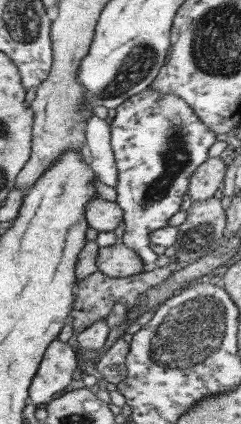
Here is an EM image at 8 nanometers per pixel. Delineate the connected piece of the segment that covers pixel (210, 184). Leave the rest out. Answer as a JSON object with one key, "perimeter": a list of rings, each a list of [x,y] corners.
{"perimeter":[[[225,155],[205,159],[189,176],[186,196],[192,203],[213,198],[222,186],[225,170]]]}

